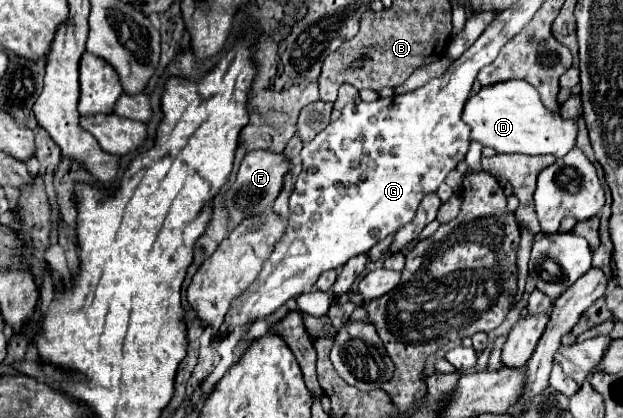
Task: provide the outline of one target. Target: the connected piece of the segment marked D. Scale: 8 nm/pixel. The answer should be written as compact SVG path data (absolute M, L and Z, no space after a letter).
M506 80L492 86L482 86L478 94L466 100L462 120L472 128L470 140L490 146L496 152L522 154L554 154L556 158L568 154L576 140L576 122L562 120L560 114L548 112L538 96L538 90L524 80Z

